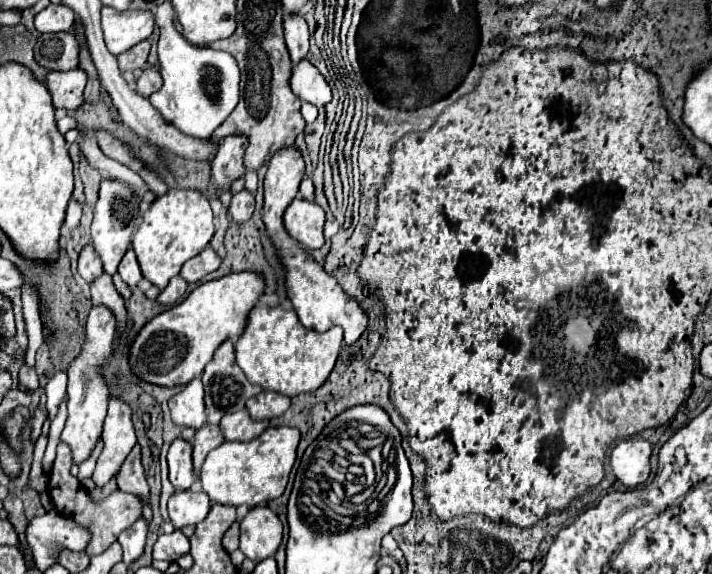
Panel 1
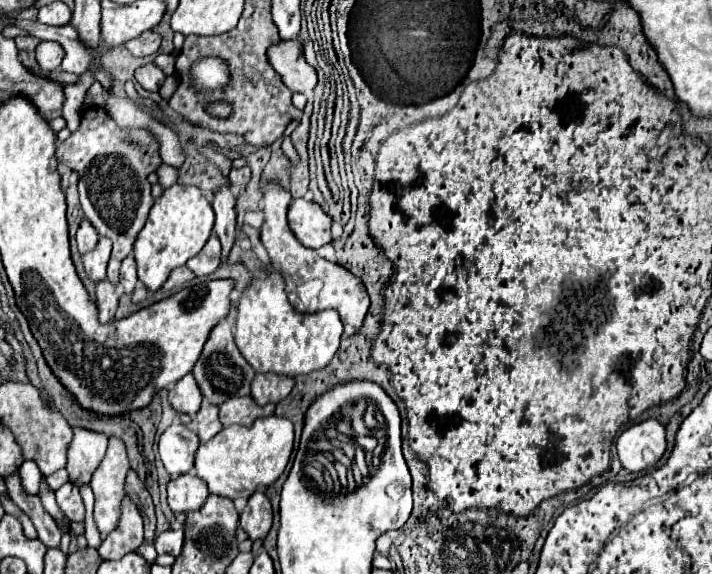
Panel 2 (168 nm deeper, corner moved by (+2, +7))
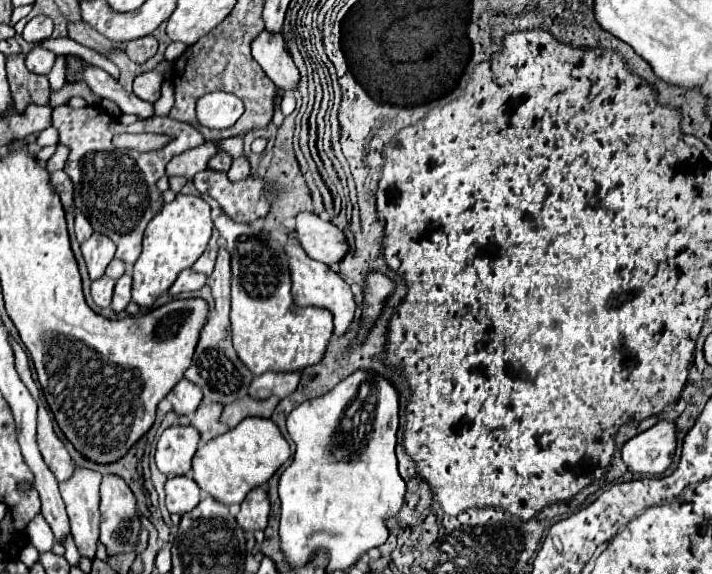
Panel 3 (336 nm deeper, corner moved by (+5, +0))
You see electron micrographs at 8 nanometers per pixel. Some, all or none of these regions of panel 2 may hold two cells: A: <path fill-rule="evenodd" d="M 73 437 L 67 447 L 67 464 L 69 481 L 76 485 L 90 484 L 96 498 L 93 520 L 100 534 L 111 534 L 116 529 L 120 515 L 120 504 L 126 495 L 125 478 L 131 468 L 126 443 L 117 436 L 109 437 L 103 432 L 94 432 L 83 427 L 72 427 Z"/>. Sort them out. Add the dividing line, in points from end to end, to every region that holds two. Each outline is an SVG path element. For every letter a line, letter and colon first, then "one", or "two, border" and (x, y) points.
A: two, border (109, 437), (104, 455), (91, 473), (89, 483)

